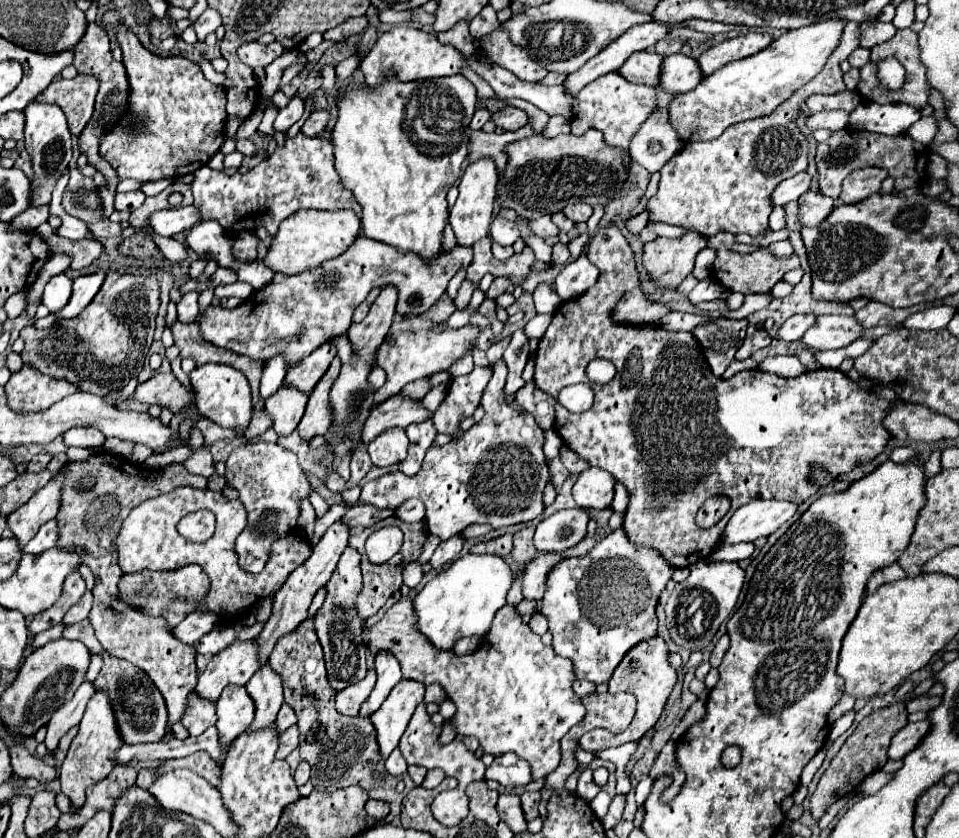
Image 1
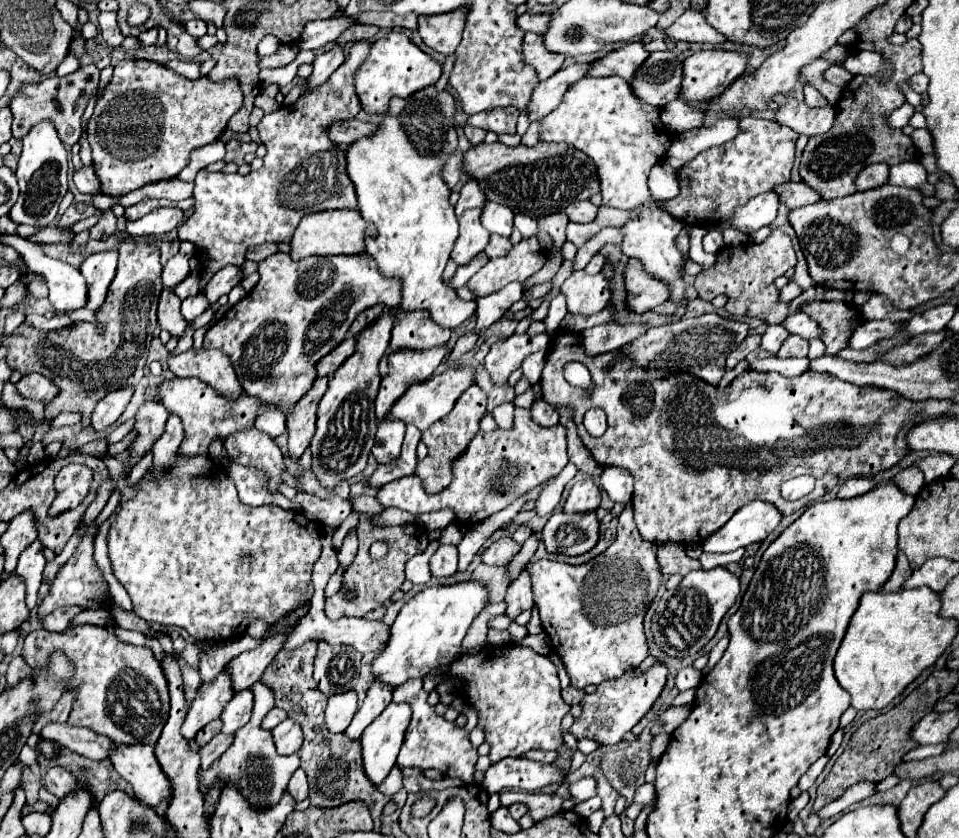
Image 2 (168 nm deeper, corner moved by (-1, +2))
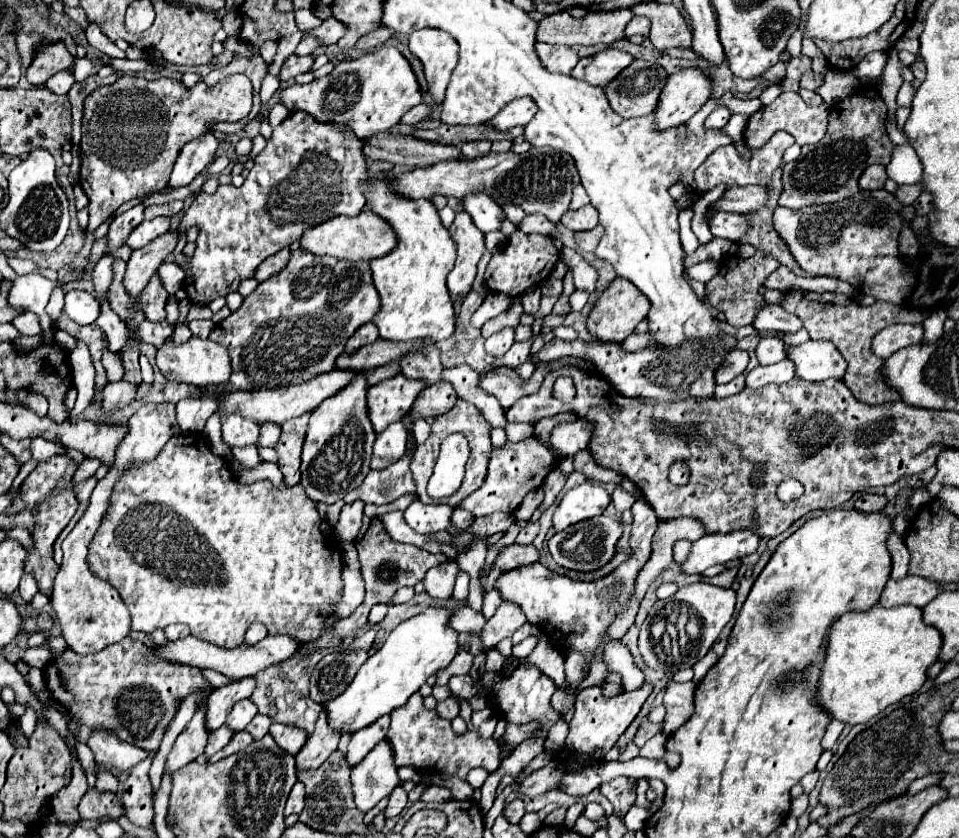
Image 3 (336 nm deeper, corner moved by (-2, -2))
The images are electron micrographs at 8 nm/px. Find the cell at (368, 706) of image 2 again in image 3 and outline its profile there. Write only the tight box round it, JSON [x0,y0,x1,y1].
[346,716,390,768]

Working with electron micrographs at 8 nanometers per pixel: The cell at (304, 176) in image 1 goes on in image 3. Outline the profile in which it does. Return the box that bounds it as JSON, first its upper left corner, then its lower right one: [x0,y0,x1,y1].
[174,112,368,302]

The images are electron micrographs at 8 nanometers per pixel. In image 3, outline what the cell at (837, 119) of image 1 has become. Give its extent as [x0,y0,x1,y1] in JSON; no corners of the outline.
[744,92,830,148]

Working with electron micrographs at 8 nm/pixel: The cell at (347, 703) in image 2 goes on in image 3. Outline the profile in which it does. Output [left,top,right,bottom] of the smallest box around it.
[296,712,340,770]

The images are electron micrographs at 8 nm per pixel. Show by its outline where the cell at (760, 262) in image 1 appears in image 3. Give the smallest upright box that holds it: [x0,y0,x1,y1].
[706,254,780,328]

